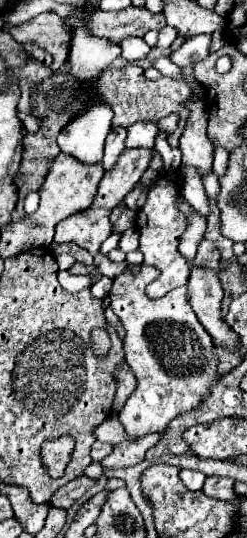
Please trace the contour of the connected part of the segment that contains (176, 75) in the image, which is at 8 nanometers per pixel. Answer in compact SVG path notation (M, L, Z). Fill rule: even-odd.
M161 57L161 59L157 59L153 65L155 65L155 67L157 67L165 77L173 77L173 79L179 79L179 81L185 81L185 83L187 83L187 79L185 79L181 67L177 67L171 59Z

